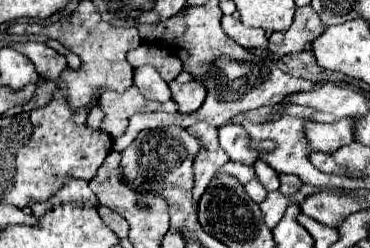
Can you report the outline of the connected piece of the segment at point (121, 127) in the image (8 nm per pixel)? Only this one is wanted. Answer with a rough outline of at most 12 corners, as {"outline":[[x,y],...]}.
{"outline":[[136,86],[100,96],[112,138],[126,132],[136,112],[176,112],[178,104],[146,100]]}

